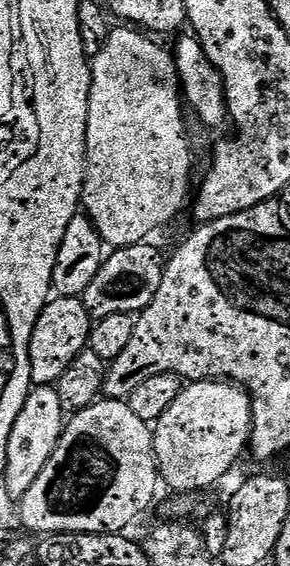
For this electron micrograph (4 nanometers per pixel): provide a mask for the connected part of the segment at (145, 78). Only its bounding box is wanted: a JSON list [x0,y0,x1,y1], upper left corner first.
[83,25,192,248]

